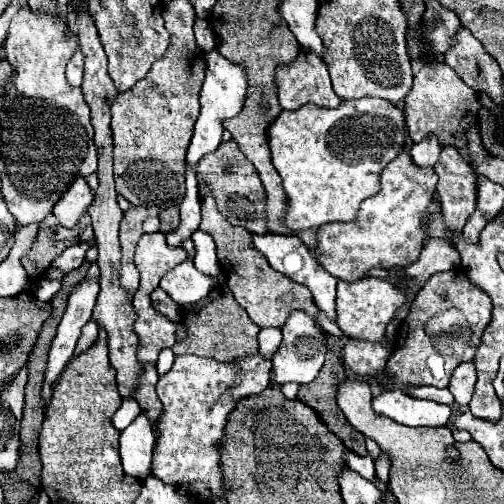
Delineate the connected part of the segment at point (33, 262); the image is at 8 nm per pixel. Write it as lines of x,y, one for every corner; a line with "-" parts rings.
40,228
38,238
36,238
32,250
30,250
30,252
24,256
24,260
22,260
22,266
26,268
26,272
28,272
28,276
30,276
32,280
38,280
40,276
44,276
46,270
50,268
50,262
52,262
56,256
60,256
68,246
80,242
78,236
72,238
72,240
60,242
60,240
54,238
54,234
56,234
54,228

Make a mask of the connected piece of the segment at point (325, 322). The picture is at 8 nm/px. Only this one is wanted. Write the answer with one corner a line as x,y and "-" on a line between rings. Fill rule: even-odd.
319,311
318,323
319,323
319,326
328,334
337,336
339,338
345,337
342,331
339,329
336,322
326,317
326,315
322,311

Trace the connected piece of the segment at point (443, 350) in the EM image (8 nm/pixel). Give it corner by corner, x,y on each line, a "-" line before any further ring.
464,268
434,274
416,294
406,320
396,334
396,346
388,358
388,372
402,386
438,386
448,388
454,368
474,360
482,332
492,320
492,300
488,294
470,282

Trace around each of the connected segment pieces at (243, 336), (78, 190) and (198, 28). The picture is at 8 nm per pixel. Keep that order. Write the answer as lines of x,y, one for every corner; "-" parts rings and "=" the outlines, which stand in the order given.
218,284
212,288
212,292
204,300
184,308
182,322
188,328
188,336
182,342
176,342
172,346
174,354
196,354
196,356
222,360
222,362
232,362
246,354
258,352
256,336
260,332
260,326
248,318
246,310
240,304
236,304
228,286
=
84,178
76,180
72,188
56,202
54,216
60,220
60,226
74,228
78,224
78,218
88,212
88,208
94,202
94,192
90,190
88,182
=
196,18
194,34
196,34
196,42
200,44
200,48
204,52
210,52
210,50
216,48
216,38
214,38
214,32
212,32
212,26
208,24
208,20

